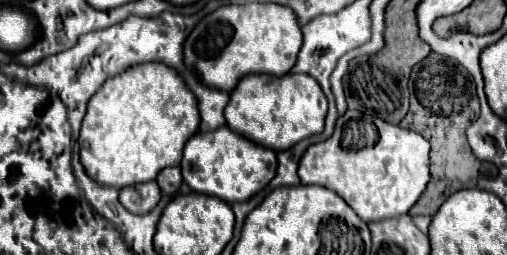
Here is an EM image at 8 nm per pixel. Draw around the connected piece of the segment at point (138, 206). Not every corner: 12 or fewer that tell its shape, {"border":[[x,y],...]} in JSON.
{"border":[[156,180],[120,190],[120,202],[132,214],[158,204]]}

